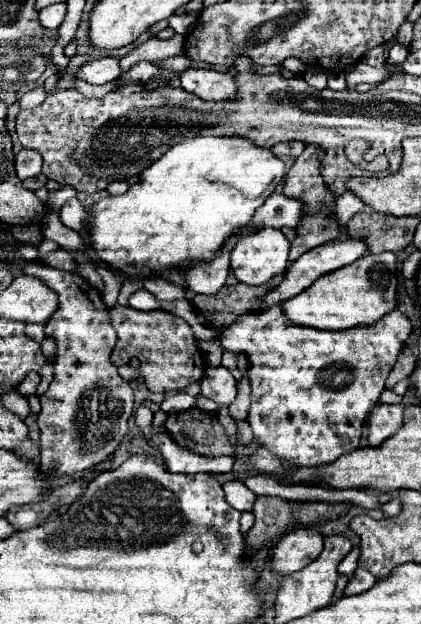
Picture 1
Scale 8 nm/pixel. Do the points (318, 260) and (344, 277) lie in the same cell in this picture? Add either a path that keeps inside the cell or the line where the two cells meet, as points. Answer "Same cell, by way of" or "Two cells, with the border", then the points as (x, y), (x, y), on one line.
Two cells, with the border (281, 305), (283, 302), (301, 294), (303, 290), (309, 288), (321, 276), (352, 264), (361, 256), (366, 255), (367, 252)

